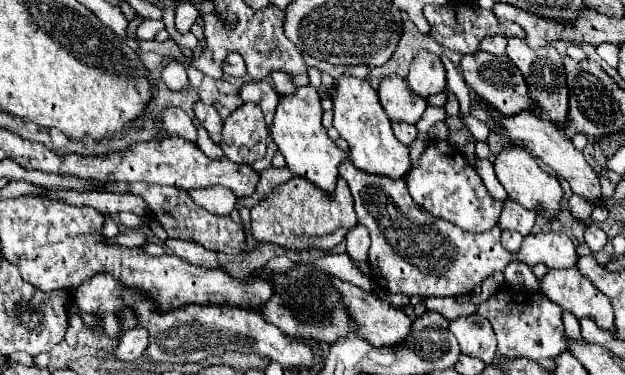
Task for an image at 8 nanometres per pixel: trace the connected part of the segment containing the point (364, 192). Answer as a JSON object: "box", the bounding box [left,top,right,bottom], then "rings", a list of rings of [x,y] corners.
{"box":[339,160,577,296],"rings":[[[346,160],[339,166],[339,176],[349,184],[349,190],[355,200],[355,212],[359,224],[363,224],[369,230],[371,236],[371,248],[369,248],[369,266],[375,282],[389,290],[391,294],[407,294],[407,296],[459,296],[469,294],[477,284],[481,284],[487,276],[495,272],[503,272],[509,262],[515,258],[525,262],[527,266],[535,266],[543,262],[547,268],[569,268],[577,264],[577,252],[573,246],[573,240],[565,232],[549,232],[549,256],[535,256],[541,250],[535,252],[519,252],[517,256],[507,252],[499,242],[501,228],[495,226],[489,232],[483,234],[471,234],[455,224],[449,224],[447,220],[437,220],[429,216],[429,212],[421,210],[413,198],[409,196],[403,180],[387,180],[385,176],[375,176],[357,169],[350,160]]]}

